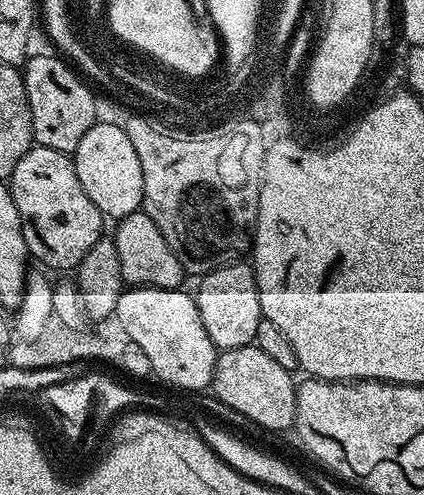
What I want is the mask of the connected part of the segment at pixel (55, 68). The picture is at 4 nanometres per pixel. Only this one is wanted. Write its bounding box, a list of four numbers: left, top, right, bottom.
[21,53,97,155]

